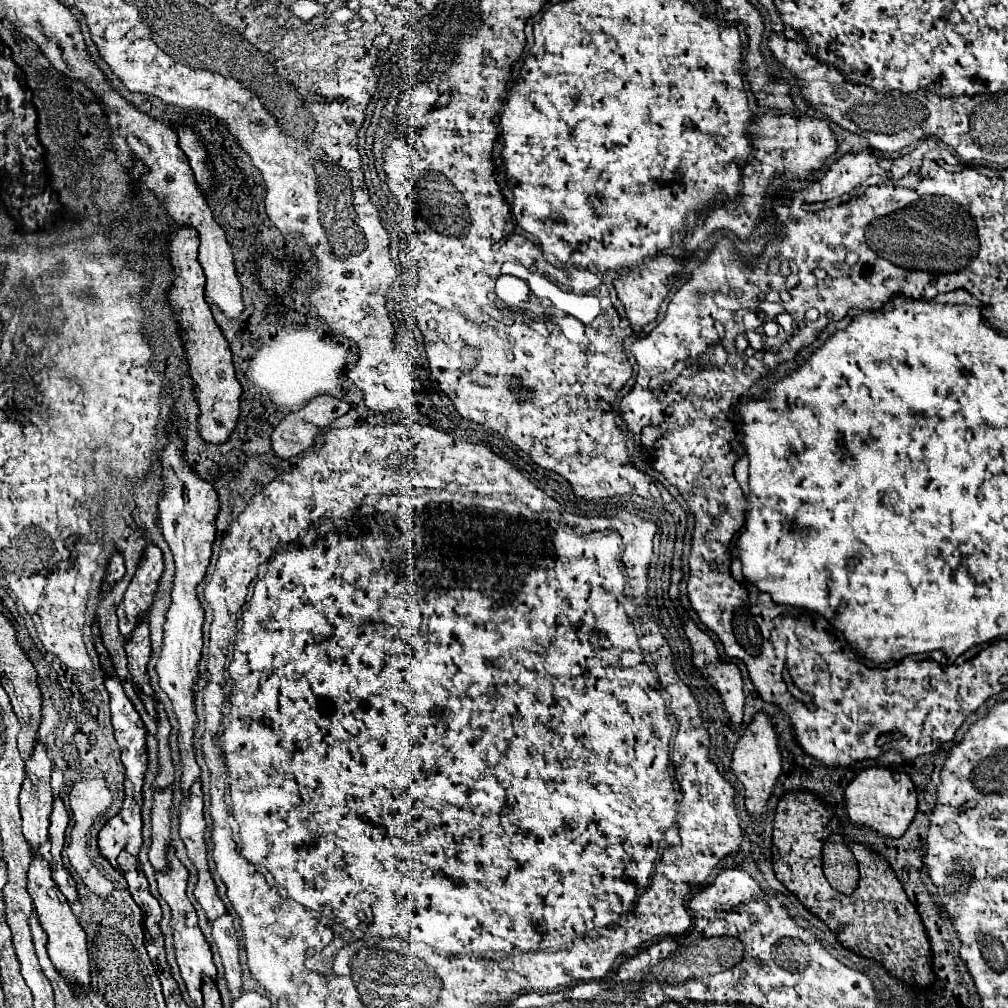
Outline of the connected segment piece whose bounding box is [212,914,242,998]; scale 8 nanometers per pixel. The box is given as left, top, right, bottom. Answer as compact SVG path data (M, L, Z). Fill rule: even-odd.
M224 914L212 922L212 938L218 946L222 964L226 968L226 980L228 988L232 992L232 998L238 998L242 994L242 968L238 962L238 938L236 930L232 926L232 916Z

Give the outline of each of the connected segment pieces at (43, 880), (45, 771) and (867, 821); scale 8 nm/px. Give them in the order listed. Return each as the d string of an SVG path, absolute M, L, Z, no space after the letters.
M32 852L32 862L30 862L30 868L28 868L28 886L26 888L28 888L28 894L34 902L34 908L38 912L40 924L42 924L44 932L48 934L50 960L54 962L58 972L62 972L66 976L66 980L70 984L78 984L84 990L88 990L88 986L90 986L90 962L88 962L86 934L84 934L82 926L78 924L78 918L70 910L68 900L62 896L62 892L58 892L58 888L52 880L50 864L48 864L48 860L42 858L40 852Z
M36 738L34 752L26 760L24 770L26 778L20 792L22 832L34 850L48 840L48 818L54 798L50 788L50 760L46 756L46 746L40 738Z
M868 768L860 772L848 784L844 792L844 800L846 800L846 814L852 826L858 826L858 828L866 826L872 832L878 832L880 836L886 836L886 838L900 838L908 830L918 804L916 790L910 776L902 772L898 774L898 780L896 780L896 774L886 768Z

